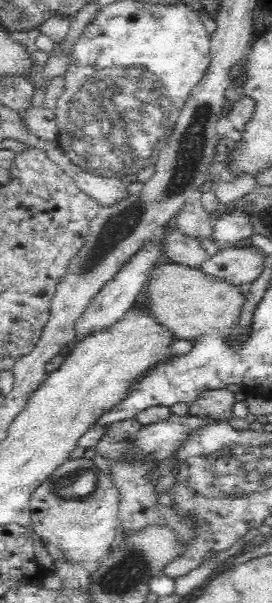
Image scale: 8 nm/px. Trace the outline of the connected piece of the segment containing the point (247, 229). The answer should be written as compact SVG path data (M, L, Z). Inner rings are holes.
M225 214L212 223L210 240L213 240L221 250L238 246L240 240L252 236L252 226L248 223L248 218L244 214Z

